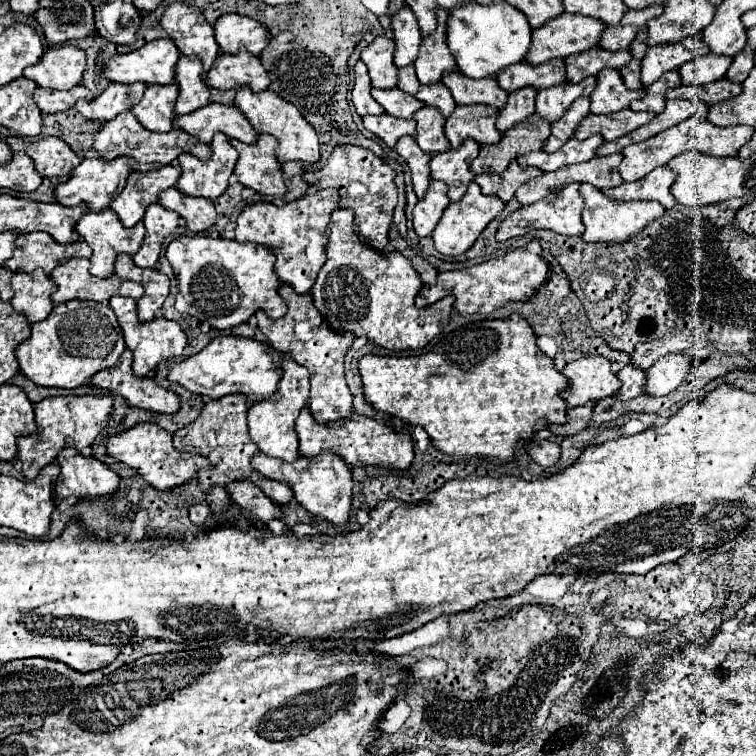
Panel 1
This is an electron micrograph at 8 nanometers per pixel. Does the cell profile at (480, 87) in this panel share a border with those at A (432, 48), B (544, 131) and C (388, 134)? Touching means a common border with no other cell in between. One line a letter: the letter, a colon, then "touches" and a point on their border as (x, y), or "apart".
A: touches (447, 71)
B: apart
C: apart

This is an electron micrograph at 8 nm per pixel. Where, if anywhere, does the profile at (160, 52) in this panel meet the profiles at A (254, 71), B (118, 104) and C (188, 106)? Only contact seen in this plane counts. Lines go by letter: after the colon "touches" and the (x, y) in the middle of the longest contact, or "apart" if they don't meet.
A: apart
B: touches (129, 83)
C: touches (174, 68)

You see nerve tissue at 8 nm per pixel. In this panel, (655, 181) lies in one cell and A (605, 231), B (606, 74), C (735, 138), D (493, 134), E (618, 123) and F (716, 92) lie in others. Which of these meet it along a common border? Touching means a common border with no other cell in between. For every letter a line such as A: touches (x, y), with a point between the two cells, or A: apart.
A: touches (633, 199)
B: apart
C: touches (645, 175)
D: apart
E: apart
F: apart

